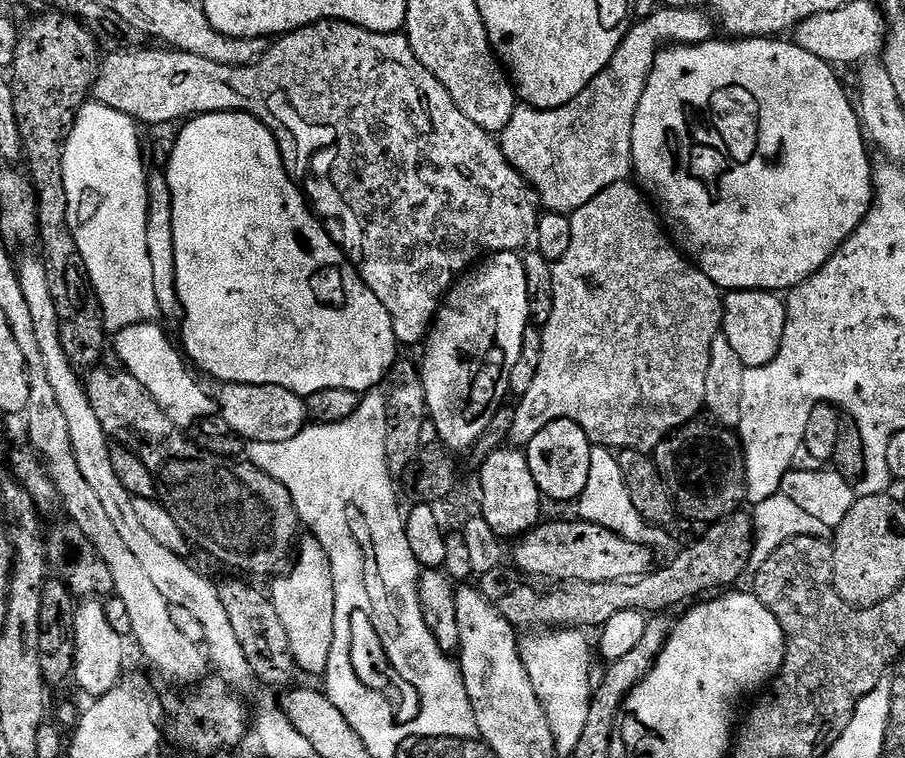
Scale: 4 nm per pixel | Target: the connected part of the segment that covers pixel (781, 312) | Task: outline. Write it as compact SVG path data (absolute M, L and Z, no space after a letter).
M732 290L724 296L722 335L730 342L730 346L734 346L745 368L757 368L774 362L778 346L782 346L787 313L787 303L775 292Z

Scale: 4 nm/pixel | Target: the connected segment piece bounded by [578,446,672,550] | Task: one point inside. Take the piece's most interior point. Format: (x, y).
(606, 502)

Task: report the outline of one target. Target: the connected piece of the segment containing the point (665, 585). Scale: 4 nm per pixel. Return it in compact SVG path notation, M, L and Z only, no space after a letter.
M741 510L724 516L714 524L707 525L704 532L689 548L684 548L669 564L657 567L645 576L635 576L629 580L615 580L614 582L549 582L539 578L529 578L523 572L512 566L501 566L490 570L478 577L478 587L486 602L494 606L517 630L563 630L575 628L589 630L588 628L603 629L614 614L623 612L643 612L645 614L664 614L668 608L676 608L679 604L687 605L697 598L707 597L709 594L719 593L733 587L735 580L744 576L744 571L749 571L752 548L756 542L756 528L753 517L747 511Z

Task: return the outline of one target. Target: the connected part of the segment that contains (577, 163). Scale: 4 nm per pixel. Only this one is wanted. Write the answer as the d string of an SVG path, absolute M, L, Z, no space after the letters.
M657 7L656 12L650 14L650 18L636 20L629 27L614 58L610 58L610 62L597 74L594 82L590 82L590 86L586 86L586 90L578 94L578 98L566 102L566 106L557 108L517 107L510 124L498 135L500 148L504 151L510 166L514 166L514 170L522 173L532 191L536 193L539 203L547 211L571 214L577 208L586 206L590 198L602 194L606 186L627 181L633 175L634 114L646 90L646 82L656 61L656 55L660 53L662 46L701 44L713 39L712 24L714 28L713 17L699 8Z

